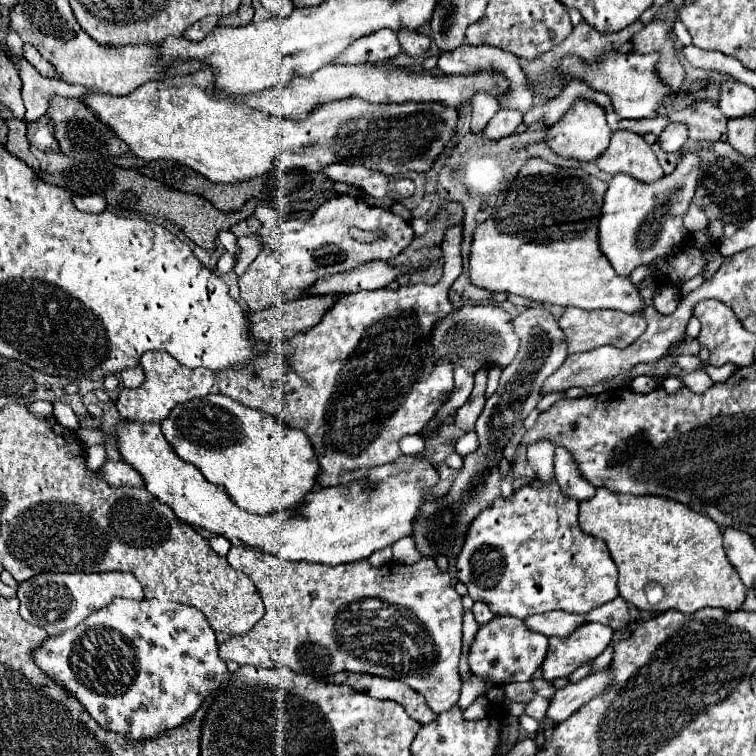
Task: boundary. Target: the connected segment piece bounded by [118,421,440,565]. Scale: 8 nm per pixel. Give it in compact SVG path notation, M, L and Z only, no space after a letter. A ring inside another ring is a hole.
M124 421L118 427L118 447L128 465L132 465L146 481L146 489L164 505L168 505L176 517L188 525L202 527L214 535L226 537L232 545L258 549L264 553L272 553L282 559L290 561L312 561L312 563L324 563L324 565L340 565L348 561L360 561L370 557L370 553L380 551L384 547L394 545L398 539L412 535L412 525L416 525L416 513L420 513L420 505L424 505L430 489L438 485L440 475L434 467L434 463L426 455L402 455L396 461L388 465L380 465L376 469L368 471L366 481L352 481L350 485L336 485L336 487L320 487L308 495L306 507L300 513L268 513L268 515L256 515L240 509L234 505L232 497L224 493L218 485L212 485L200 475L200 471L176 457L174 449L168 445L160 423L132 423Z

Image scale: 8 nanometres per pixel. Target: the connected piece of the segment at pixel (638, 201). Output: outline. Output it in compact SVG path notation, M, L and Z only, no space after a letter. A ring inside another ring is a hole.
M686 149L678 155L678 165L670 175L660 181L644 183L618 173L612 177L600 217L600 249L612 263L618 275L630 275L640 265L650 265L668 249L682 245L688 239L688 229L684 227L684 215L692 203L696 183L700 173L700 155Z

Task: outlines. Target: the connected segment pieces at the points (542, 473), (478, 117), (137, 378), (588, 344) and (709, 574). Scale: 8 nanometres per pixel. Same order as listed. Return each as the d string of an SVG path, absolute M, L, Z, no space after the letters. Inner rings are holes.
M550 441L528 445L528 461L542 481L550 481L554 473L554 445Z
M486 93L475 94L472 97L471 107L470 130L473 134L482 131L500 109L497 100Z
M140 365L128 367L128 369L122 369L122 371L120 371L120 381L122 381L124 387L128 387L128 389L138 389L138 387L144 383L144 373L138 371L138 369L140 369Z
M568 307L564 315L558 319L560 327L566 333L568 341L568 353L578 353L578 351L592 351L602 345L614 345L614 347L628 347L638 339L638 335L644 333L646 321L642 313L620 313L620 311L582 311L576 307Z
M598 489L592 499L580 501L580 527L584 533L594 535L608 545L610 555L620 573L618 579L620 597L624 597L638 609L652 609L652 611L676 609L682 613L694 613L702 607L722 607L734 611L740 609L744 603L746 587L740 581L736 569L728 563L724 555L722 529L706 515L700 515L678 501L658 495L622 495L622 493L612 493L610 489ZM650 581L656 581L664 587L664 599L656 607L650 607L642 593L644 585Z

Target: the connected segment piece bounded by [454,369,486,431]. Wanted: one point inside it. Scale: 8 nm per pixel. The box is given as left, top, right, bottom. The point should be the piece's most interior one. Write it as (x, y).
(466, 416)

